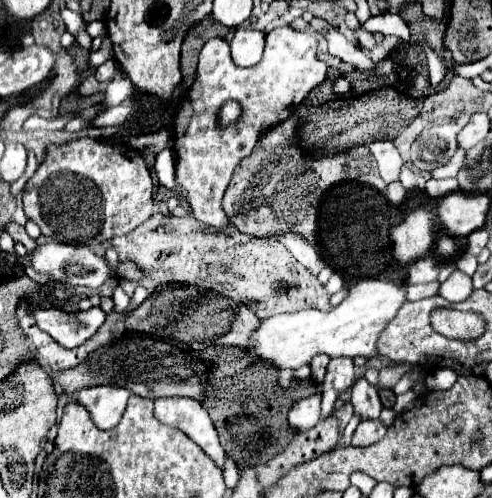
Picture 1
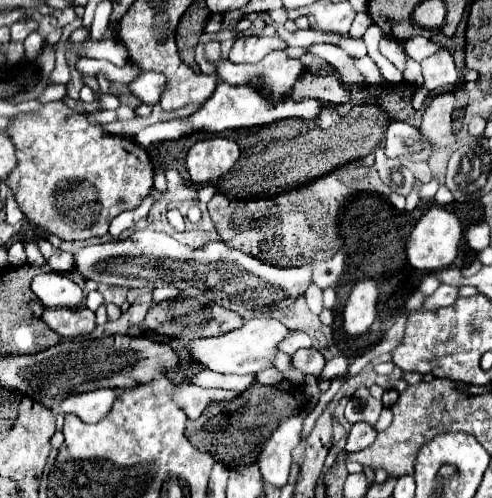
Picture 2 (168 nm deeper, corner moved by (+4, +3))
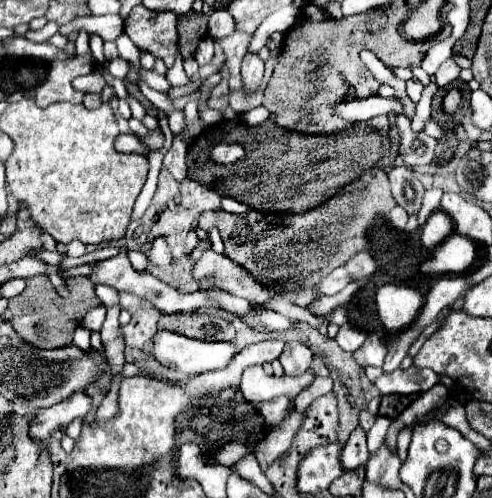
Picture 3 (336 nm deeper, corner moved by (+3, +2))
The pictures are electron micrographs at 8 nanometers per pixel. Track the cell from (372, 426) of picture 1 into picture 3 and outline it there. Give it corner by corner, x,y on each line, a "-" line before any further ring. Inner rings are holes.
357,426
357,428
351,432
345,448
341,450
341,466
343,466
343,470
347,470
347,472
349,472
349,470
357,470
359,466
363,466
363,464
367,462
367,458
369,458
367,438
365,438
363,428

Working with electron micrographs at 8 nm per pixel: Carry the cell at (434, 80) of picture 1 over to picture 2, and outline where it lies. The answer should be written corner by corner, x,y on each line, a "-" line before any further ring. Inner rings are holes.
440,49
438,53
426,57
420,65
422,65
424,87
428,87
428,91
440,91
442,87
460,81
460,75
454,65
454,57
448,49

